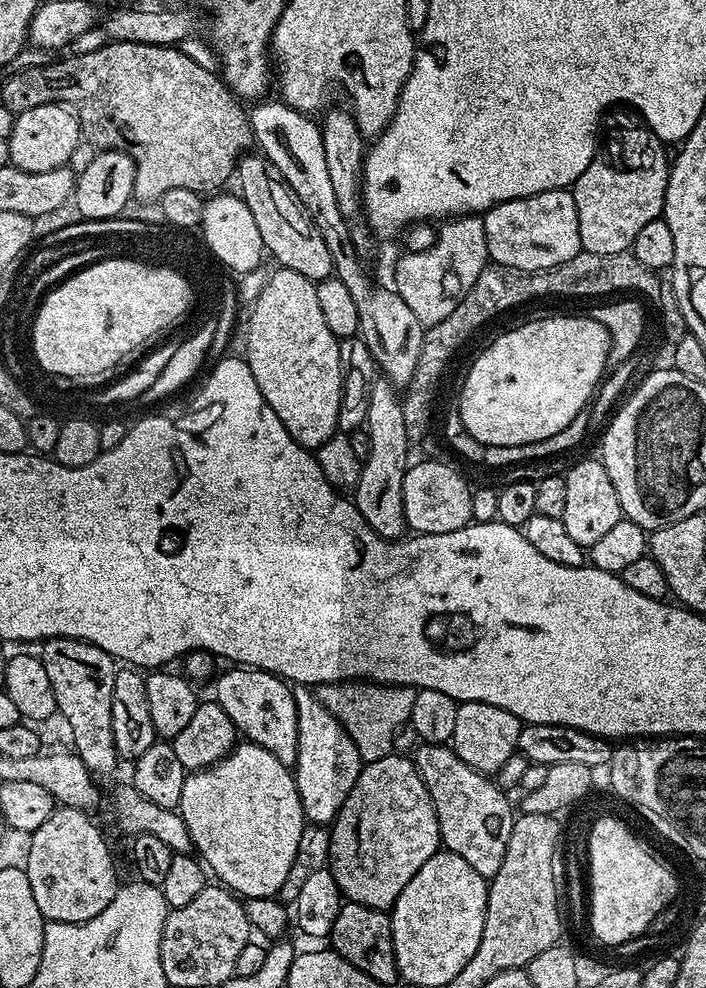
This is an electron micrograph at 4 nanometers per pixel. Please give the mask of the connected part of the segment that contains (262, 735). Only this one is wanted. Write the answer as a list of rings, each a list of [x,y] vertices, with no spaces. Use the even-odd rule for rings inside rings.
[[[247,666],[229,667],[229,672],[224,672],[215,677],[216,696],[214,702],[219,706],[221,713],[226,717],[233,729],[237,733],[244,732],[245,741],[262,746],[262,750],[270,750],[278,762],[292,766],[295,765],[298,754],[298,710],[295,708],[295,698],[293,689],[279,676],[274,676],[270,672],[262,672],[259,668],[249,668]]]

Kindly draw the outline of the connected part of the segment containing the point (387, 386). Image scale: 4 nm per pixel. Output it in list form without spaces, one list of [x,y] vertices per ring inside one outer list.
[[[378,378],[370,386],[366,431],[369,436],[369,456],[360,466],[354,503],[374,534],[383,540],[399,540],[408,528],[402,500],[402,482],[410,465],[410,441],[406,434],[406,418],[402,418],[401,393],[397,385],[391,384],[389,380]]]

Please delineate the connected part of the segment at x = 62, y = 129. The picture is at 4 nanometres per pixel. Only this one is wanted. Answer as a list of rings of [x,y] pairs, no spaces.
[[[43,104],[19,113],[8,135],[8,158],[11,167],[27,172],[45,172],[67,165],[70,154],[82,139],[82,125],[73,109],[62,104]]]

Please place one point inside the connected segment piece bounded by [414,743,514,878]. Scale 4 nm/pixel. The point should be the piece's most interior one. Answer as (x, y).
(475, 818)

